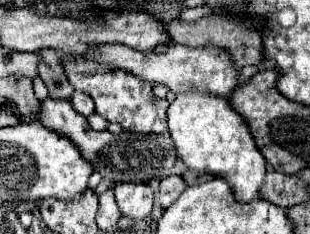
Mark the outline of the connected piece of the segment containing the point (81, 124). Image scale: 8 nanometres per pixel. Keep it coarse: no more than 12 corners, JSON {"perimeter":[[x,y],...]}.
{"perimeter":[[65,100],[39,118],[111,182],[161,178],[169,134],[95,132]]}

